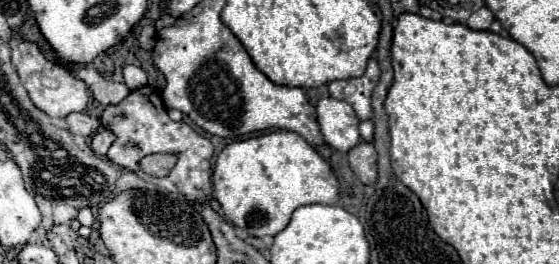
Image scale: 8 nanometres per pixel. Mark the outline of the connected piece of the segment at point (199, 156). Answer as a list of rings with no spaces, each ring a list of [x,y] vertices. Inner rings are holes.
[[[142,87],[136,91],[130,91],[130,95],[118,103],[118,105],[108,105],[102,113],[102,119],[108,123],[108,129],[116,133],[116,141],[110,147],[110,151],[106,153],[108,159],[114,165],[120,165],[124,169],[130,169],[132,173],[136,173],[140,179],[156,185],[158,189],[164,191],[180,191],[186,195],[186,199],[192,201],[210,201],[212,197],[212,183],[210,183],[210,169],[212,169],[212,155],[214,155],[214,147],[210,143],[208,137],[202,137],[200,133],[196,133],[188,123],[180,121],[174,123],[168,115],[166,115],[166,107],[162,103],[162,97],[156,89],[152,87]],[[152,153],[172,153],[176,155],[176,167],[170,171],[168,177],[158,179],[158,177],[148,177],[142,169],[140,169],[140,159],[144,155],[152,155]]]

